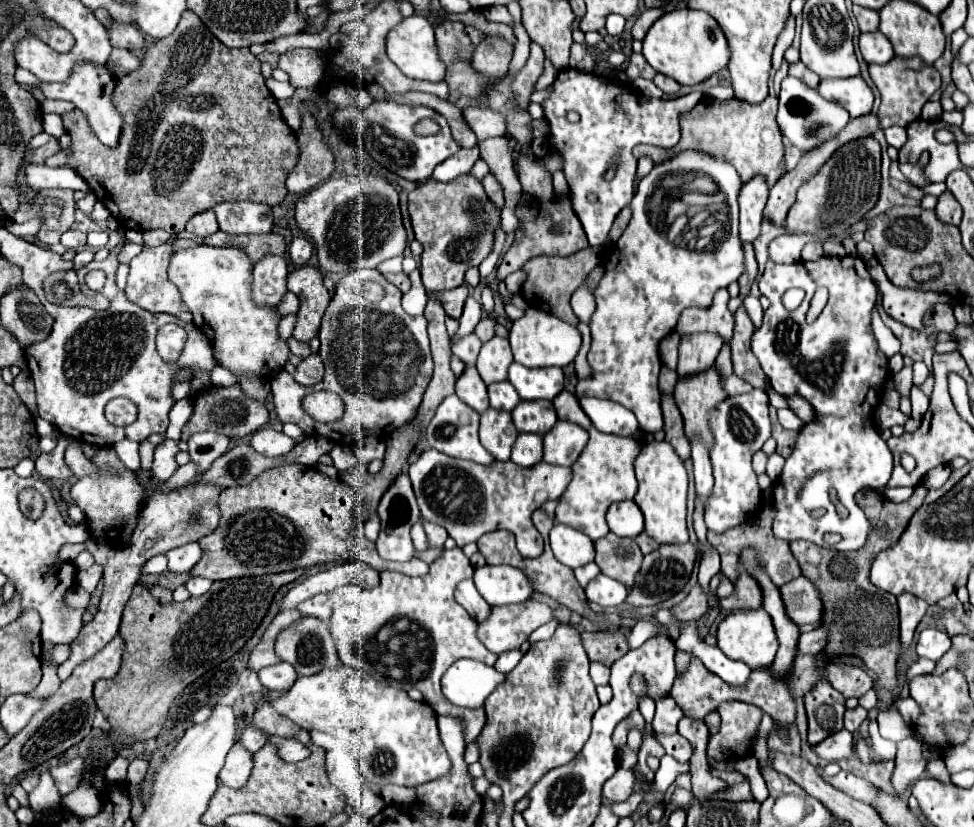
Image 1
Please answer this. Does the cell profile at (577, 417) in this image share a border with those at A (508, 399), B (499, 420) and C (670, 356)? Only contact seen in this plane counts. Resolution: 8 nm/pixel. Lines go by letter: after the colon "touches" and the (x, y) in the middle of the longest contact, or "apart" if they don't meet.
A: apart
B: apart
C: apart

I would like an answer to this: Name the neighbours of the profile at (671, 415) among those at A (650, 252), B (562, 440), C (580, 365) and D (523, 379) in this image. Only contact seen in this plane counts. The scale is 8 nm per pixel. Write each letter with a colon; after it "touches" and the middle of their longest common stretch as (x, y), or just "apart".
A: touches (661, 410)
B: apart
C: apart
D: apart

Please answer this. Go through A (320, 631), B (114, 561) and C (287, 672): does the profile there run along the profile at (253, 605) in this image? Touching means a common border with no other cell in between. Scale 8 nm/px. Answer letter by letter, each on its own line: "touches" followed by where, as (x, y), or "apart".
A: apart
B: touches (123, 608)
C: apart

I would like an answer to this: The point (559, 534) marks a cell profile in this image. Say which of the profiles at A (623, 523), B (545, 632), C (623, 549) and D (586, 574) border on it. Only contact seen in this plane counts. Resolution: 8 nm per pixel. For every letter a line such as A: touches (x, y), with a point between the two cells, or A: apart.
A: apart
B: apart
C: touches (594, 550)
D: touches (583, 565)

